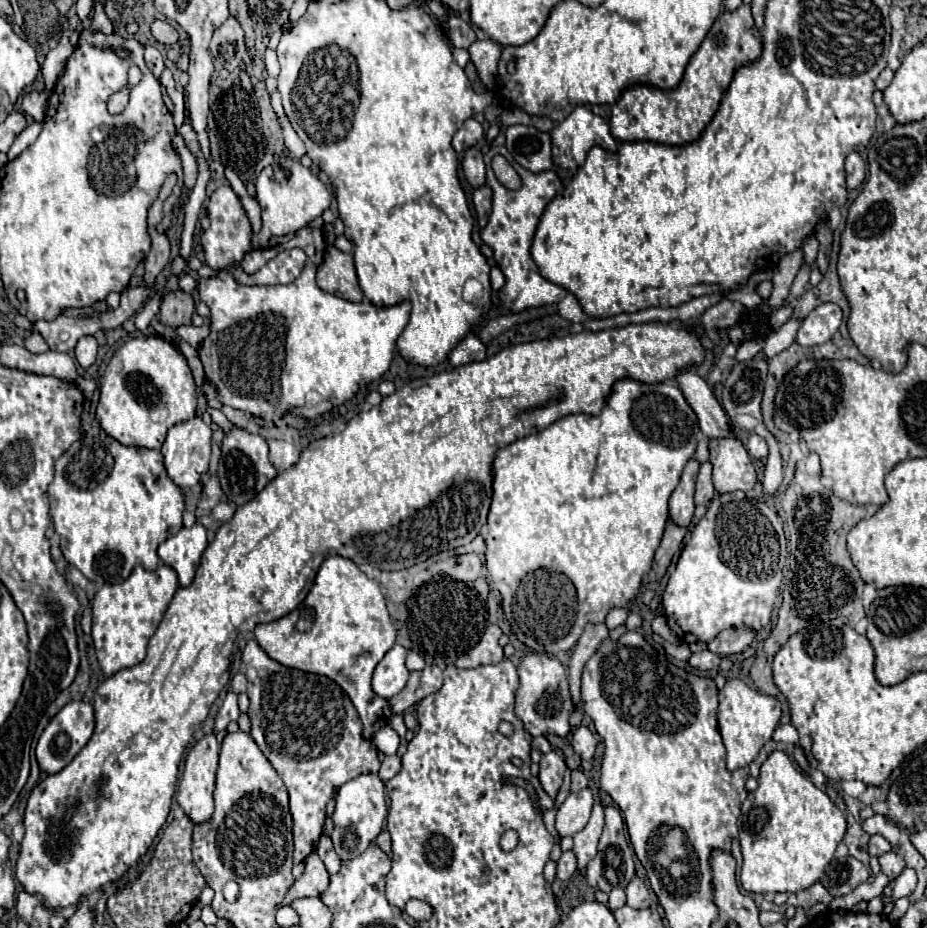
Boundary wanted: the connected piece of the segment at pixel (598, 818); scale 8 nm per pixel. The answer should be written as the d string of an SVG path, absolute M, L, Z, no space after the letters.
M594 805L588 825L580 833L574 835L572 851L576 855L580 871L584 871L586 863L596 857L596 847L598 847L598 837L602 833L602 825L604 825L604 807L602 805Z

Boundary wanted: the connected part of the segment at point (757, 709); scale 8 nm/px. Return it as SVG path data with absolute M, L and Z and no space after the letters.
M740 679L728 681L724 685L724 689L720 691L718 699L720 699L720 705L718 705L716 717L718 717L718 729L722 735L722 743L724 743L726 755L728 755L726 757L728 769L734 771L740 767L748 767L756 759L762 745L766 741L770 741L770 737L780 721L780 703L774 697L768 697L768 695L762 695L762 693L750 689Z

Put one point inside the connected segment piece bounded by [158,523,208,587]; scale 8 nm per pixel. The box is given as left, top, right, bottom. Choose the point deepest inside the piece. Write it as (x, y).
(182, 551)

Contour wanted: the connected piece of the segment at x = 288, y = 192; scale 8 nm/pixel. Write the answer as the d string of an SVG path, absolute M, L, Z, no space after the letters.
M280 157L274 165L264 167L262 173L256 177L256 201L260 203L262 209L262 225L258 234L252 236L252 248L255 249L255 242L259 247L261 243L267 244L270 235L280 237L280 235L296 233L298 229L306 227L312 219L322 215L330 207L330 199L332 197L326 185L316 175L312 175L310 169L302 167L300 161L294 157Z

